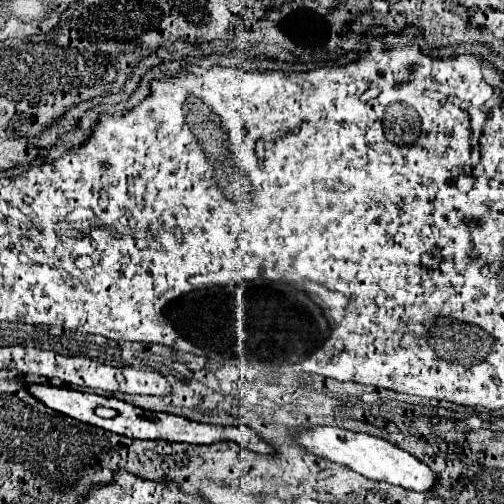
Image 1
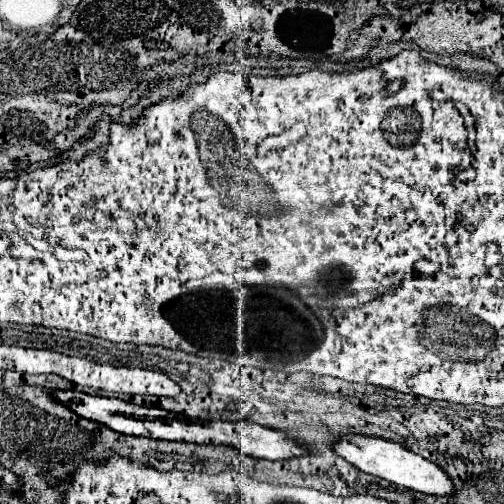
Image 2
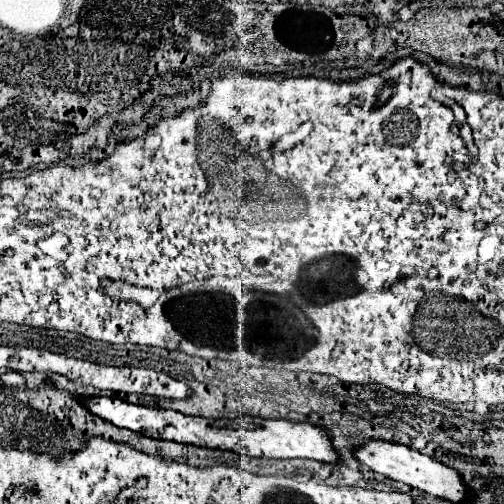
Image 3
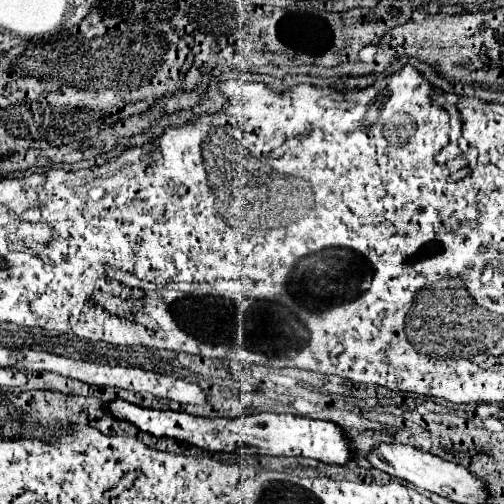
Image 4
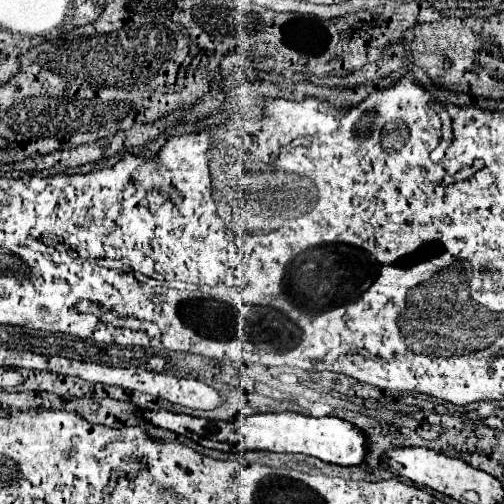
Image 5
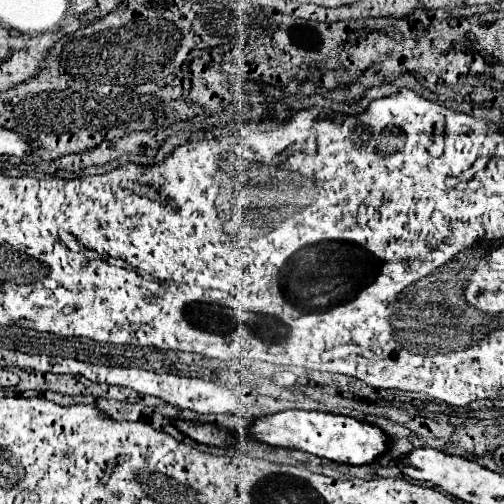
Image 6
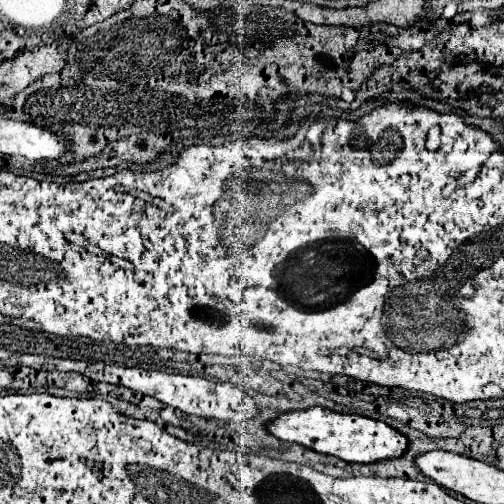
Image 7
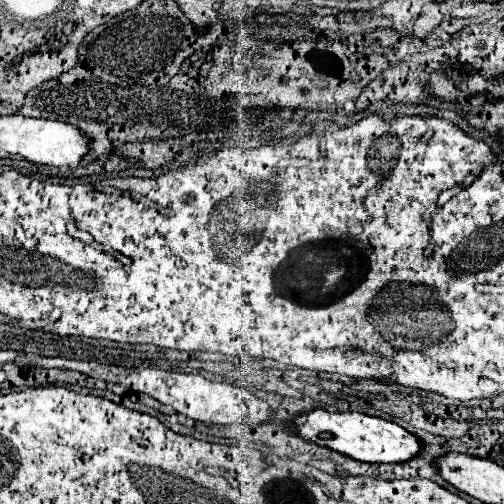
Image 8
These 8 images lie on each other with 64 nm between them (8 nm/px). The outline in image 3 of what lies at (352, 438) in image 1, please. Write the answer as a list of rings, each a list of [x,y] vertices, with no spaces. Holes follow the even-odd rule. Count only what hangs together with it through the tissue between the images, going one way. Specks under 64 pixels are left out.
[[[368,440],[362,446],[358,446],[358,450],[354,454],[370,470],[384,474],[386,478],[392,478],[396,482],[404,482],[412,488],[426,492],[426,494],[434,494],[434,496],[450,500],[450,502],[464,502],[468,498],[468,488],[462,482],[462,476],[458,470],[454,470],[454,468],[450,468],[450,466],[446,466],[426,454],[420,454],[418,450],[414,450],[410,446],[384,442],[384,440]]]

